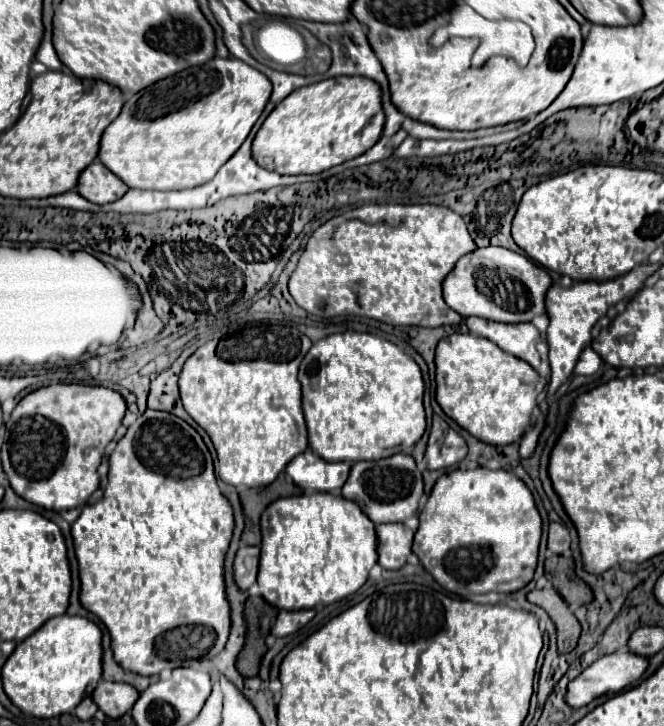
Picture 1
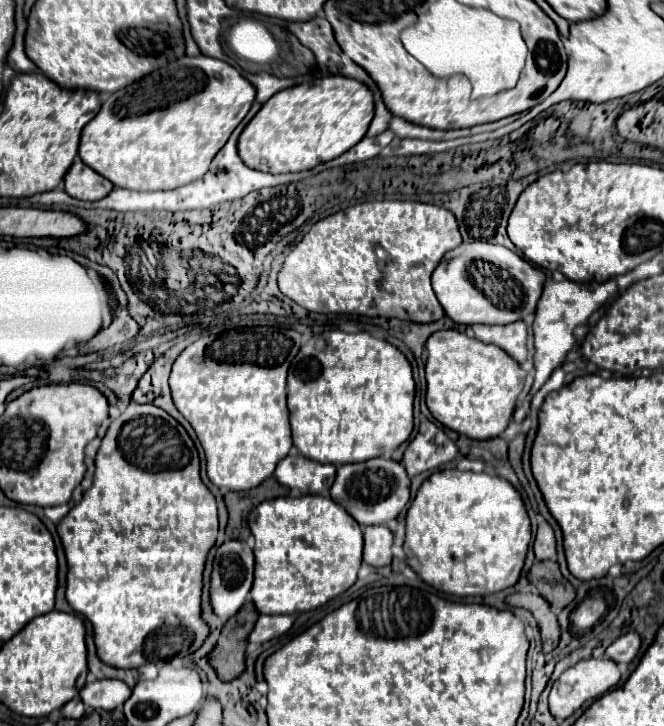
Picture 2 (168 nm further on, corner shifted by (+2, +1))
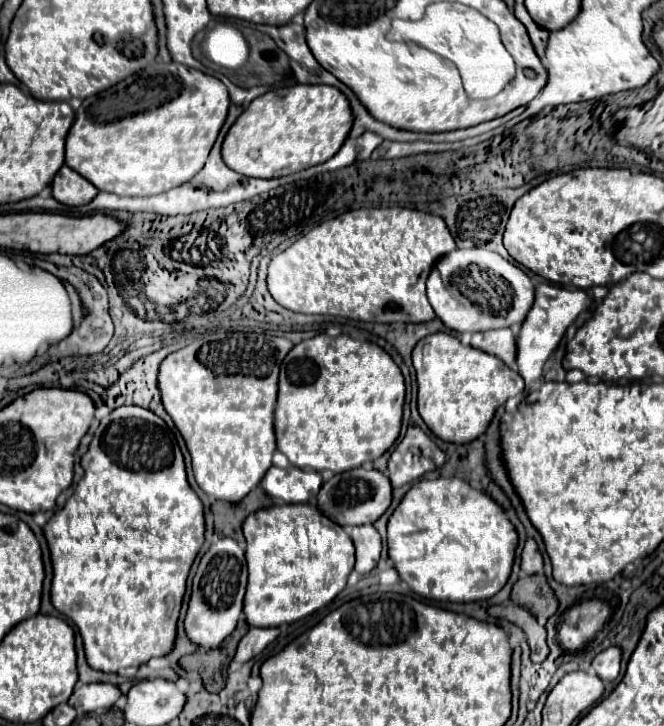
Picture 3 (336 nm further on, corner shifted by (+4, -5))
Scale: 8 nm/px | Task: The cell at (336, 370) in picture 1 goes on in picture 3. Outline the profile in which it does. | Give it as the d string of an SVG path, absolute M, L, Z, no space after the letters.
M316 335L306 339L290 349L280 369L278 403L274 411L276 449L284 453L294 467L314 471L330 469L332 473L342 473L366 461L376 461L400 433L404 395L406 387L398 365L378 345L362 343L348 335Z

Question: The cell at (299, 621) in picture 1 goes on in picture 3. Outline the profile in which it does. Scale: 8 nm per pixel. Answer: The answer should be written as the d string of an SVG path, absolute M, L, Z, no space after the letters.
M250 629L238 643L238 651L234 655L236 663L244 663L266 649L268 643L272 643L278 637L278 629Z

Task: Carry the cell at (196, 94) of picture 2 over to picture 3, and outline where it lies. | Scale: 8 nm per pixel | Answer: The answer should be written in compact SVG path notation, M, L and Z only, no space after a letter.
M150 63L146 65L146 69L140 69L138 73L126 77L124 81L120 81L118 85L112 85L110 89L94 95L94 97L86 97L82 101L82 105L76 109L76 117L74 117L74 123L68 131L68 137L66 137L66 165L70 169L74 169L76 173L80 173L84 179L88 179L98 191L110 191L114 195L126 195L126 197L150 197L150 195L158 195L158 193L164 193L172 187L178 187L186 181L190 181L206 163L206 157L218 137L218 131L226 119L226 113L228 113L228 107L230 107L230 99L228 99L228 91L226 87L212 75L206 75L202 71L196 71L196 69L190 69L186 65L180 65L180 63Z

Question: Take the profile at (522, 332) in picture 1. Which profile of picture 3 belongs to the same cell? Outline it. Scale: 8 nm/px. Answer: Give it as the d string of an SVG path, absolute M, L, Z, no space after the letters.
M510 329L474 333L470 345L480 349L480 351L486 351L490 355L496 355L510 369L516 369L516 339L514 339L514 333Z

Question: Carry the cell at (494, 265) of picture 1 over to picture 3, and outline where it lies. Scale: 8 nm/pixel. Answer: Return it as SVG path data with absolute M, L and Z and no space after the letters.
M454 249L444 255L426 281L428 301L448 329L458 333L490 331L500 327L516 329L534 303L534 285L530 277L498 253L486 249Z

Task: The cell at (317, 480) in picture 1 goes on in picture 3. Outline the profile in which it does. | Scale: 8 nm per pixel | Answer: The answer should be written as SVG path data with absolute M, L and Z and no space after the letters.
M270 467L260 481L264 493L272 499L282 499L286 503L310 503L316 505L316 495L322 485L322 477L308 469L280 469Z

